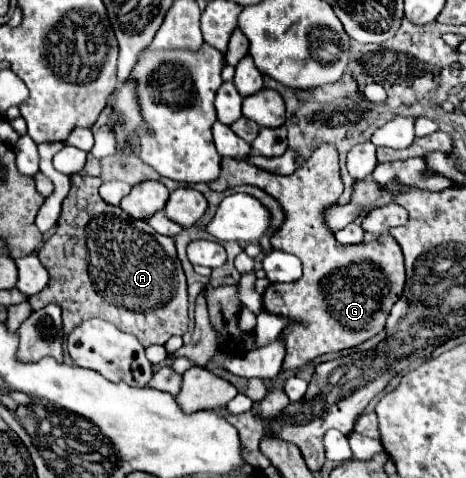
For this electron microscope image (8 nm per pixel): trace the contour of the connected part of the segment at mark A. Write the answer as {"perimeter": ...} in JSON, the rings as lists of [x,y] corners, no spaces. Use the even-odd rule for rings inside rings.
{"perimeter":[[[71,175],[71,191],[63,201],[63,211],[57,223],[57,231],[51,239],[47,239],[37,253],[43,267],[49,273],[49,285],[29,297],[31,307],[43,309],[49,303],[57,303],[63,309],[63,331],[69,335],[75,325],[85,319],[105,319],[119,327],[121,331],[133,333],[143,347],[149,345],[165,345],[169,337],[183,335],[187,331],[187,283],[183,267],[177,259],[175,241],[171,237],[163,237],[151,229],[147,221],[139,221],[129,217],[121,207],[113,207],[99,197],[99,185],[103,179],[99,177],[83,177]]]}

